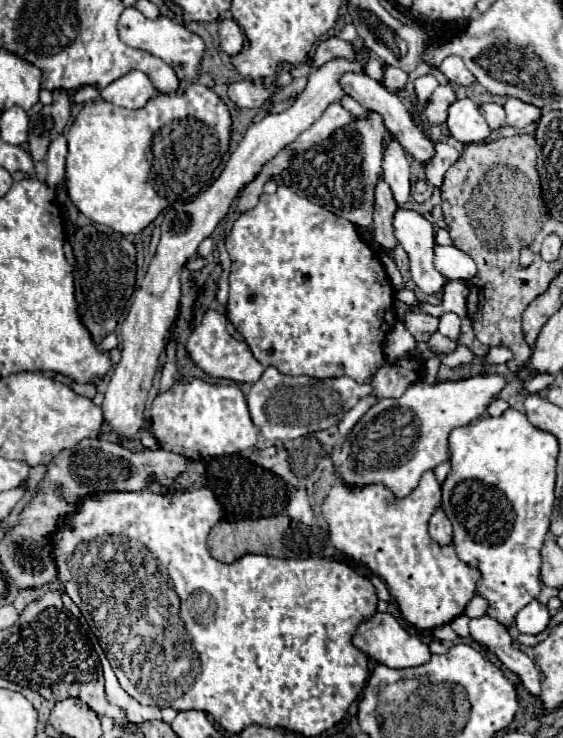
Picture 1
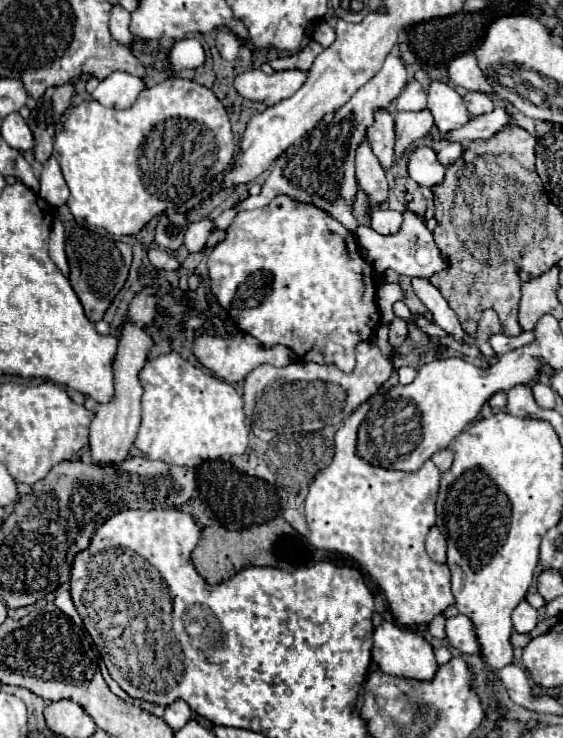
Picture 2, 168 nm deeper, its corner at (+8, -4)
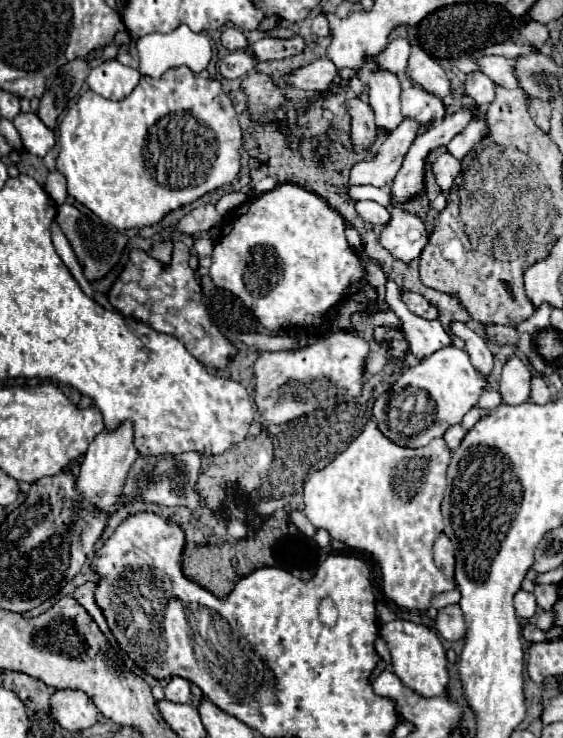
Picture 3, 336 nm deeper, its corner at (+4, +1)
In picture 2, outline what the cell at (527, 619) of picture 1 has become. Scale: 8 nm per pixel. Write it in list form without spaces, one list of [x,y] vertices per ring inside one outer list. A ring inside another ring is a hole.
[[[522,601],[512,611],[512,623],[518,633],[530,633],[538,623],[538,611],[534,607],[530,607],[526,601]]]

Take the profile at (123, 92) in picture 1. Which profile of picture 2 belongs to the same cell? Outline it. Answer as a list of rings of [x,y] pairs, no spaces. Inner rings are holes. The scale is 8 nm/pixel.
[[[114,71],[106,79],[98,83],[98,87],[92,91],[92,99],[102,103],[104,107],[114,109],[126,109],[130,107],[138,93],[144,89],[144,81],[140,77],[128,75],[124,71]]]

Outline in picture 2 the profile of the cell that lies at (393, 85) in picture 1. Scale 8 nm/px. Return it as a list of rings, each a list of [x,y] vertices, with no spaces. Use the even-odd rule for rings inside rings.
[[[390,53],[382,65],[382,69],[362,87],[358,89],[346,105],[342,105],[332,123],[326,127],[320,127],[320,123],[310,129],[304,137],[300,137],[290,149],[286,149],[272,167],[270,177],[262,185],[262,193],[256,197],[246,197],[240,203],[234,205],[234,209],[256,209],[268,205],[274,197],[278,195],[288,195],[296,201],[310,203],[328,215],[332,215],[336,221],[340,221],[348,231],[356,231],[358,221],[352,213],[352,203],[356,195],[356,177],[354,177],[354,155],[358,143],[366,137],[368,127],[374,121],[374,109],[378,107],[388,107],[392,99],[400,95],[404,85],[408,83],[408,73],[406,73],[406,63],[402,61],[400,55]]]

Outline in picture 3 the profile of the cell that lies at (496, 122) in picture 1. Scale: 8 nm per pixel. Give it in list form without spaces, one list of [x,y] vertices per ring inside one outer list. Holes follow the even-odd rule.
[[[470,72],[464,86],[478,108],[488,108],[496,96],[496,84],[488,76],[482,76],[482,72]]]

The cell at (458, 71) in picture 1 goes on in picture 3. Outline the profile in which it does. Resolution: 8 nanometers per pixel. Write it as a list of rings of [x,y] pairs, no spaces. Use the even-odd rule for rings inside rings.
[[[480,56],[476,58],[478,70],[482,74],[486,74],[494,84],[502,86],[502,88],[518,88],[518,82],[514,78],[512,72],[512,58],[504,58],[504,56]]]

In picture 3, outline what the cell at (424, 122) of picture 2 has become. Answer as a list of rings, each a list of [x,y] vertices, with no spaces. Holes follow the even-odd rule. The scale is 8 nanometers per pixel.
[[[404,118],[402,124],[390,132],[380,146],[378,154],[370,160],[354,164],[350,172],[350,182],[352,184],[372,184],[372,186],[384,186],[394,180],[398,174],[398,168],[402,166],[402,160],[406,152],[410,150],[410,144],[418,136],[420,122],[414,118]]]

